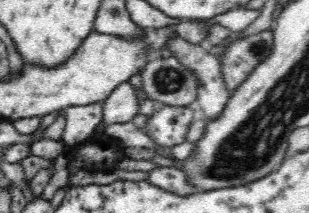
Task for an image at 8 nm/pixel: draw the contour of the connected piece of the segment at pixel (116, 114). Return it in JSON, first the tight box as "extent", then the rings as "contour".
{"extent":[100,81,140,129],"contour":[[[130,81],[118,84],[103,103],[100,127],[108,129],[109,125],[114,123],[131,121],[136,115],[139,115],[139,105],[140,101]]]}

